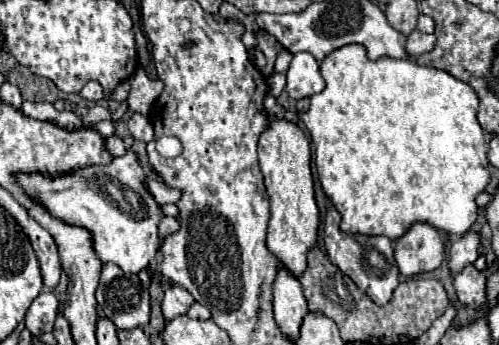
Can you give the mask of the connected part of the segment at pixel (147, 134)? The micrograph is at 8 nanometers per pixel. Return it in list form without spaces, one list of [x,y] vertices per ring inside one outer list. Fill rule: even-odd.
[[[135,112],[131,118],[129,118],[129,130],[133,134],[133,138],[137,140],[143,140],[143,142],[151,142],[153,140],[153,126],[149,122],[149,118],[145,114],[139,114]]]

